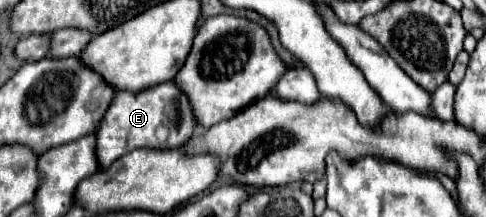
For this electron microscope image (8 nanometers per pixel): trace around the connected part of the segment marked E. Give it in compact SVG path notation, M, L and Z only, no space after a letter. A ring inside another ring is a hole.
M174 82L158 84L140 94L118 92L112 98L108 110L104 112L102 120L98 122L98 126L94 130L98 166L100 166L100 170L106 170L120 156L130 154L132 150L138 150L138 148L176 150L194 134L194 128L196 128L196 122L192 118L188 98L174 86ZM160 128L168 130L166 138L160 136Z

